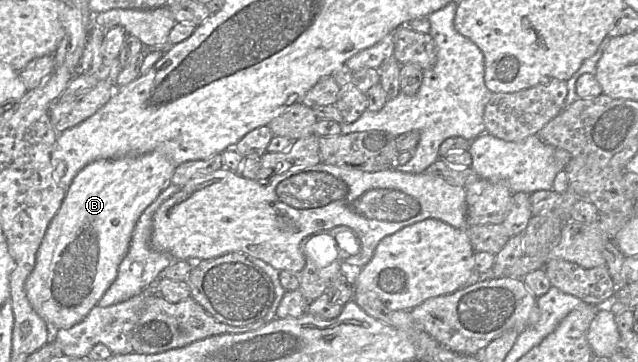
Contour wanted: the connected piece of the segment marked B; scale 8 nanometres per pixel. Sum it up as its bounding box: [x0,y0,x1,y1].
[25,152,176,330]

